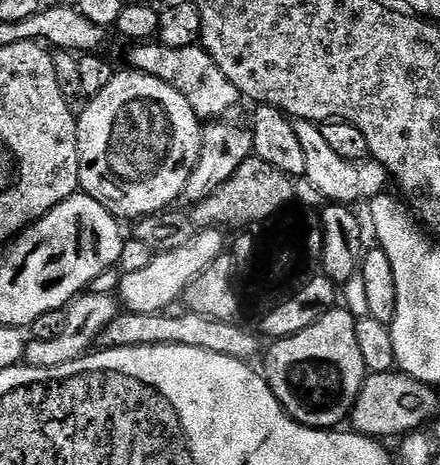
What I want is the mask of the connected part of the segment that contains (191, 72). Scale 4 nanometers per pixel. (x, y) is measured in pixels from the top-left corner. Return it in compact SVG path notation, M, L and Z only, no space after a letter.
M138 42L130 52L129 67L135 72L143 72L149 76L160 78L164 82L173 84L180 94L188 98L192 110L199 118L222 118L237 106L240 101L238 87L234 85L216 66L214 59L201 46L193 48L173 48L157 42Z

